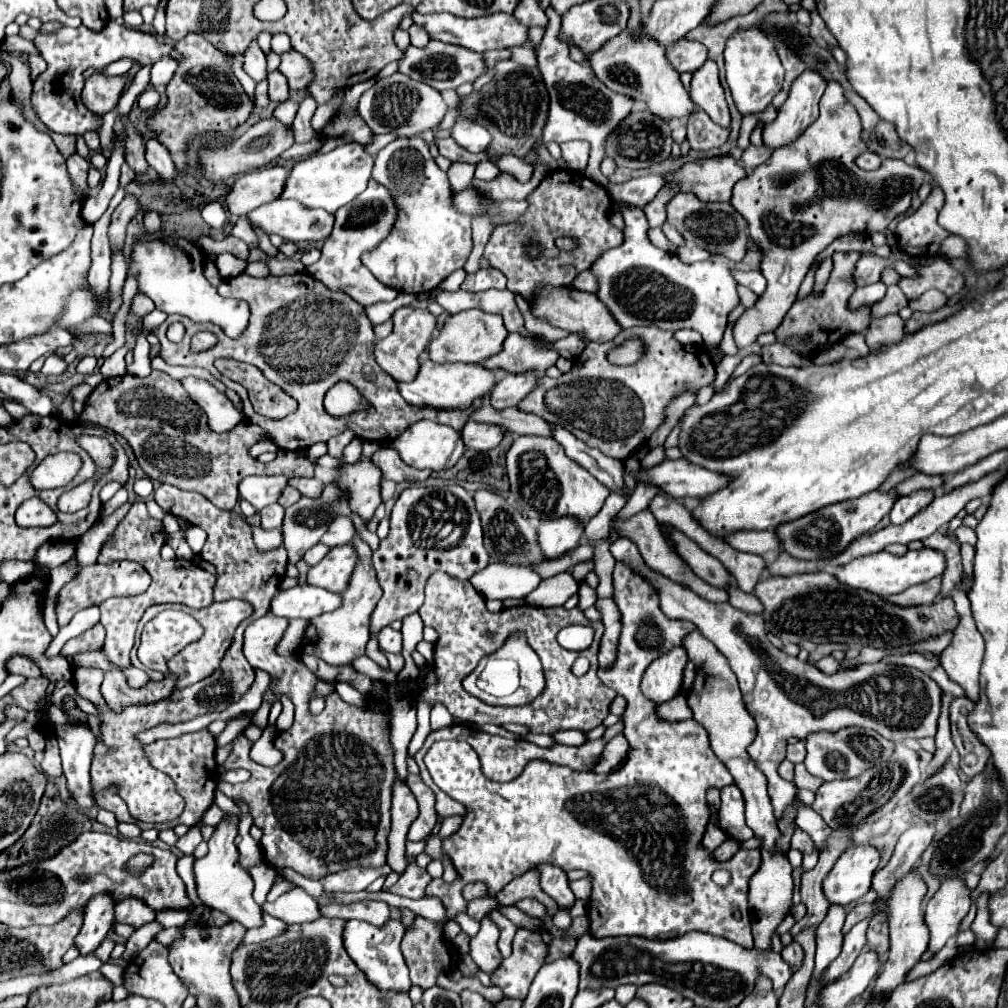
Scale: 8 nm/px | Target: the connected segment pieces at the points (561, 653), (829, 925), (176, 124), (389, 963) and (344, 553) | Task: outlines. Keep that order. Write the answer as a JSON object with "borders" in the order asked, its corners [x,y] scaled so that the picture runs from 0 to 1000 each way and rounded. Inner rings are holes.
{"borders":[[[[432,567],[424,575],[422,597],[415,608],[421,620],[430,622],[435,627],[436,633],[430,643],[430,667],[434,671],[434,677],[426,679],[422,683],[415,683],[412,687],[412,694],[424,696],[426,700],[432,700],[434,696],[438,696],[451,712],[457,712],[459,716],[467,716],[473,720],[479,720],[485,716],[495,718],[495,720],[523,718],[529,728],[549,728],[553,724],[564,724],[564,722],[582,726],[582,724],[594,720],[600,714],[600,710],[604,708],[604,698],[608,696],[608,692],[612,688],[606,687],[606,683],[602,683],[592,671],[592,643],[594,643],[594,635],[598,631],[598,619],[596,617],[586,619],[586,621],[590,621],[588,641],[584,641],[582,645],[576,647],[576,651],[580,651],[586,657],[586,663],[576,673],[566,669],[566,659],[570,657],[574,647],[557,643],[551,633],[553,627],[564,619],[584,619],[578,605],[574,605],[574,603],[561,605],[559,601],[537,603],[537,601],[517,599],[517,601],[499,603],[499,605],[487,609],[481,603],[479,591],[475,587],[471,587],[467,577],[447,573],[441,567]],[[511,625],[521,627],[525,641],[535,649],[540,665],[541,683],[531,692],[531,696],[527,696],[523,700],[515,700],[515,702],[485,700],[481,696],[475,696],[475,692],[467,690],[459,683],[457,677],[461,671],[465,671],[473,663],[473,659],[479,651],[497,643],[501,633]]],[[[824,897],[821,906],[810,923],[810,944],[809,944],[809,962],[807,966],[813,968],[820,956],[824,956],[836,937],[836,917],[839,911],[839,904],[832,897]]],[[[188,32],[182,40],[178,40],[174,44],[174,50],[180,54],[180,58],[176,62],[176,69],[172,71],[170,81],[164,87],[166,103],[164,103],[164,107],[158,107],[146,119],[146,125],[148,125],[148,129],[156,131],[158,141],[162,141],[168,147],[176,167],[182,169],[184,167],[182,151],[184,151],[186,139],[191,133],[199,133],[199,131],[207,131],[207,129],[227,131],[247,117],[251,103],[245,97],[245,93],[241,91],[237,79],[233,77],[233,73],[225,62],[227,54],[217,52],[201,36]]],[[[388,909],[384,913],[384,917],[380,917],[378,921],[364,917],[364,915],[356,915],[356,913],[346,913],[342,919],[340,935],[342,935],[344,946],[356,958],[356,962],[364,968],[364,972],[368,972],[368,976],[372,976],[376,982],[406,984],[406,980],[408,980],[406,962],[400,952],[400,946],[396,942],[400,927],[402,927],[402,919],[396,909]]],[[[350,540],[328,544],[326,550],[307,565],[305,577],[338,589],[348,575],[352,560],[354,560],[354,548]]]]}

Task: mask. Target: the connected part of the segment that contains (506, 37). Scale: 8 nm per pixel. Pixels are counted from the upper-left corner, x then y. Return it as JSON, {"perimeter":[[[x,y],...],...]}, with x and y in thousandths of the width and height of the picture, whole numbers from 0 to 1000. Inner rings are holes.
{"perimeter":[[[410,12],[410,22],[420,26],[430,40],[439,40],[443,44],[455,44],[459,48],[465,48],[469,52],[481,52],[481,50],[495,50],[495,48],[507,48],[507,46],[519,46],[523,42],[525,28],[521,24],[515,24],[509,14],[487,14],[479,18],[453,18],[447,14],[416,14]]]}

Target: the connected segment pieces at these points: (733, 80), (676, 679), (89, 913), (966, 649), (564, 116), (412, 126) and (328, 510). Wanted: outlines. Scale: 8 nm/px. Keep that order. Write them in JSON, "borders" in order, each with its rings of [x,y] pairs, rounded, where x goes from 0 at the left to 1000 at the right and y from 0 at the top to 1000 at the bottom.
{"borders":[[[[753,28],[735,30],[721,40],[719,69],[721,69],[721,83],[727,101],[735,111],[735,115],[757,111],[767,101],[767,97],[775,91],[779,69],[775,65],[767,40]]],[[[668,643],[660,651],[644,659],[638,669],[636,687],[648,694],[652,700],[670,692],[678,677],[678,665],[682,659],[682,647],[678,643]]],[[[106,885],[94,887],[86,895],[82,919],[74,929],[74,938],[78,942],[78,948],[90,946],[102,935],[102,931],[112,919],[112,901],[114,901],[114,895]]],[[[947,583],[945,595],[947,595],[947,603],[949,603],[953,615],[951,615],[949,623],[945,625],[943,639],[932,649],[932,659],[939,667],[941,675],[951,679],[957,685],[957,690],[961,694],[969,696],[971,694],[971,663],[973,663],[975,649],[977,649],[977,635],[975,635],[975,631],[971,631],[971,627],[967,623],[967,617],[965,617],[965,611],[963,611],[963,599],[961,599],[959,589],[953,583]]],[[[543,8],[543,32],[535,46],[531,48],[533,54],[533,65],[537,69],[539,81],[543,91],[547,93],[545,99],[545,113],[543,123],[539,127],[539,141],[551,139],[582,139],[586,143],[586,157],[584,163],[596,163],[598,159],[598,145],[602,135],[612,127],[612,123],[626,111],[628,99],[624,95],[618,95],[614,91],[606,91],[588,71],[584,71],[584,65],[570,63],[564,58],[564,48],[555,40],[555,28],[557,28],[557,16],[549,12],[549,8]]],[[[388,73],[386,77],[374,79],[356,97],[356,113],[372,133],[392,131],[396,135],[414,135],[426,127],[432,127],[439,119],[441,111],[443,103],[434,89],[400,73]]],[[[326,478],[320,482],[320,488],[316,494],[305,494],[305,492],[299,492],[297,498],[293,498],[289,504],[283,506],[283,520],[281,520],[281,538],[283,538],[283,546],[287,550],[287,560],[295,560],[301,550],[313,542],[318,532],[324,528],[328,516],[332,512],[346,512],[354,524],[354,530],[368,542],[370,548],[372,544],[376,542],[377,535],[372,528],[366,528],[360,514],[352,512],[352,508],[348,508],[346,500],[344,500],[344,492],[340,492],[340,488],[336,488],[336,484],[332,484],[332,478]]]]}

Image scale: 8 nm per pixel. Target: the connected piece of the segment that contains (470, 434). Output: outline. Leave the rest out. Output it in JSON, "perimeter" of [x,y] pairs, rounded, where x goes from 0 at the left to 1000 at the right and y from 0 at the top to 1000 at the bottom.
{"perimeter":[[[465,417],[459,423],[457,433],[459,433],[459,438],[463,444],[473,446],[473,448],[483,448],[483,446],[495,442],[495,438],[501,433],[501,425],[491,423],[491,421],[479,421],[479,419]]]}

